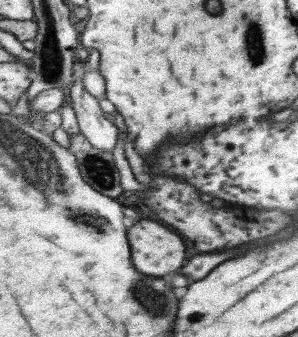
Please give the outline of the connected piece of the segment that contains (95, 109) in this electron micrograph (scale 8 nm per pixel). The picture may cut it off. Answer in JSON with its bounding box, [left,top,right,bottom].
[68,61,122,153]

